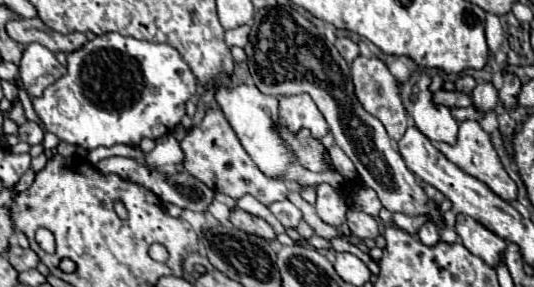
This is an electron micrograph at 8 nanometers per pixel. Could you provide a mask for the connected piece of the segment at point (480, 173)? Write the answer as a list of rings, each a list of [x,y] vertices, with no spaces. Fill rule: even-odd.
[[[463,120],[459,122],[459,136],[457,136],[457,142],[453,146],[441,146],[439,148],[453,164],[461,166],[467,174],[475,176],[477,180],[485,182],[497,196],[501,196],[503,200],[513,200],[517,196],[517,186],[515,182],[507,176],[505,168],[501,166],[499,162],[499,156],[489,140],[489,134],[479,126],[479,122],[473,122],[473,120]]]

